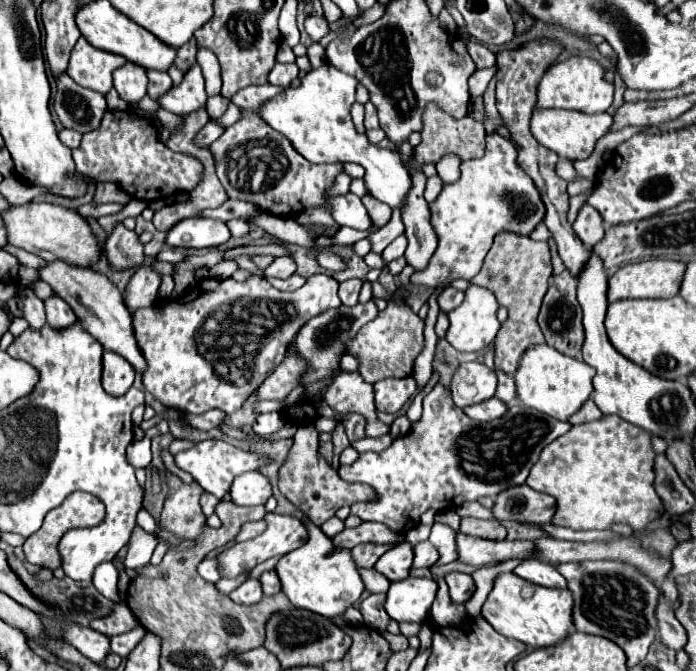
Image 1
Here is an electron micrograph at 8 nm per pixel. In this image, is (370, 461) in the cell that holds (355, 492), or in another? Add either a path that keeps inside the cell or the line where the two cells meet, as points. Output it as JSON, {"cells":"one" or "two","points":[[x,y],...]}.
{"cells":"two","points":[[351,507],[355,502],[370,502],[378,500],[378,494],[375,492],[375,489],[372,486],[369,486],[369,484],[363,483]]}

